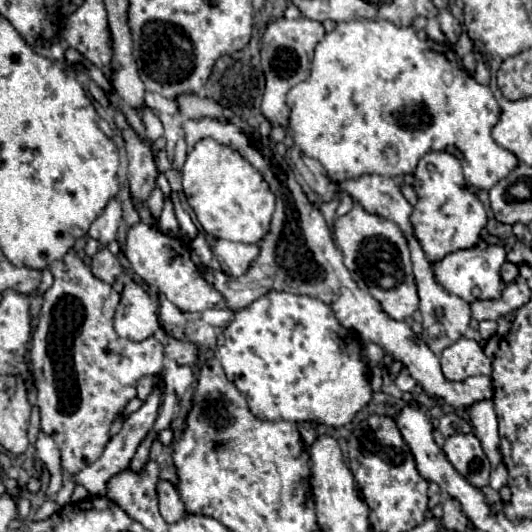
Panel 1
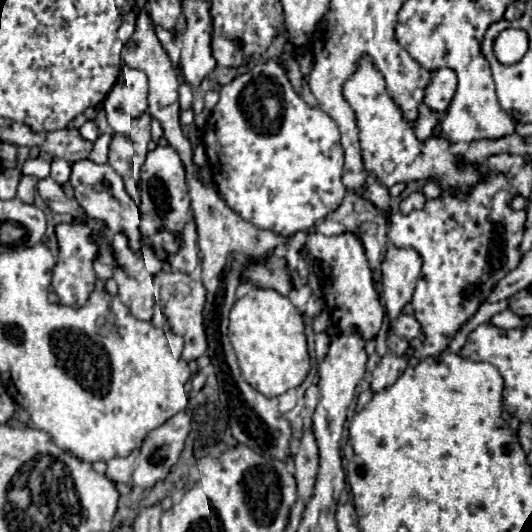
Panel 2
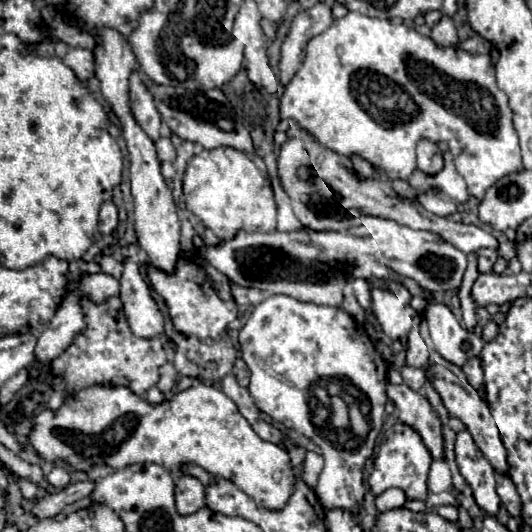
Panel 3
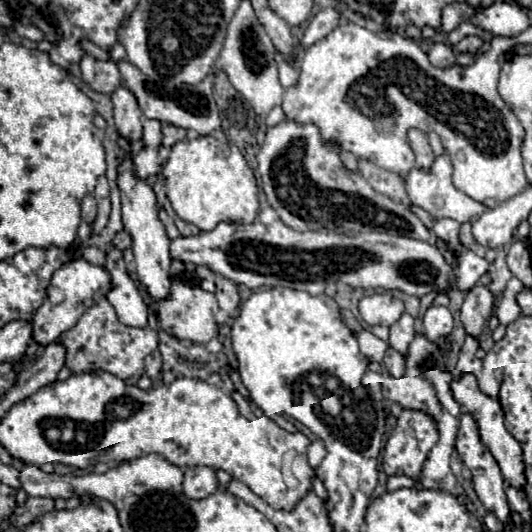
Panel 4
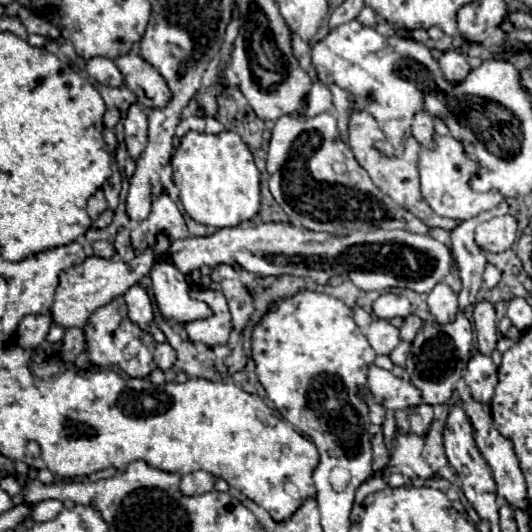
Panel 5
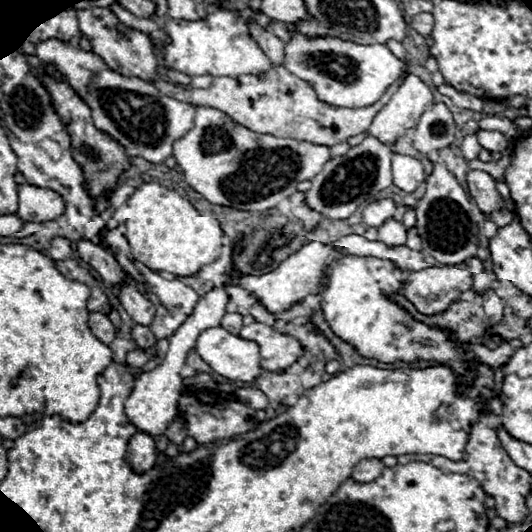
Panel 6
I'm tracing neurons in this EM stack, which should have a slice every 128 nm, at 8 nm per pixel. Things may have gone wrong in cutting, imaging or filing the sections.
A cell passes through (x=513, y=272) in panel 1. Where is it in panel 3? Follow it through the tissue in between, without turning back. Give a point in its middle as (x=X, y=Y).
(x=487, y=257)

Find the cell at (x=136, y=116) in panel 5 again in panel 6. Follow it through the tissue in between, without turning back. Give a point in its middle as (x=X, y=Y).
(x=102, y=260)

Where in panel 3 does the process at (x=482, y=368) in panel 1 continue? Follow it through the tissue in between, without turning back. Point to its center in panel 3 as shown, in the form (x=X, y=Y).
(x=454, y=344)

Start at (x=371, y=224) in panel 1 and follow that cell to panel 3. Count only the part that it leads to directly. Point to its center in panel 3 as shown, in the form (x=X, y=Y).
(x=395, y=315)

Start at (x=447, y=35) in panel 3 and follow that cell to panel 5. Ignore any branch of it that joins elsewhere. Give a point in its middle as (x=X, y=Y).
(x=455, y=65)

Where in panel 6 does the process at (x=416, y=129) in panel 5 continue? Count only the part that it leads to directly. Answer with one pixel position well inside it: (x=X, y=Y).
(x=267, y=40)

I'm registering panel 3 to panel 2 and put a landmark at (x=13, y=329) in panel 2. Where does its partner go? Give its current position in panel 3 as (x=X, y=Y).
(x=467, y=101)

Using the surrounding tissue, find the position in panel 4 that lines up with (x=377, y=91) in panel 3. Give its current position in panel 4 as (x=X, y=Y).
(x=374, y=101)

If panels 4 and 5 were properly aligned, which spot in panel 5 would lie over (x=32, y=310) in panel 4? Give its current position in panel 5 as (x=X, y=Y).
(x=41, y=308)

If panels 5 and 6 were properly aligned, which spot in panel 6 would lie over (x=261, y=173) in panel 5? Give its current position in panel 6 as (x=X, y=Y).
(x=194, y=198)

